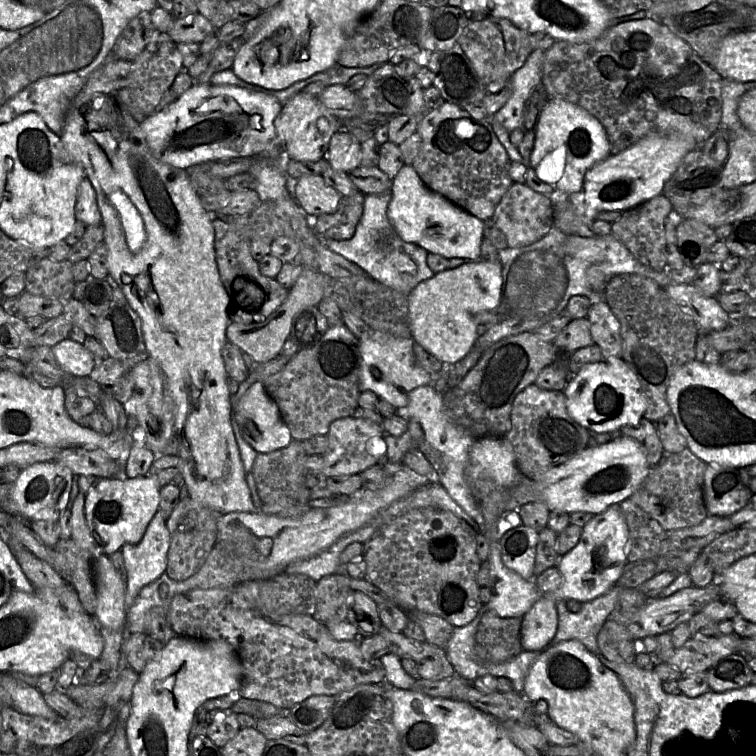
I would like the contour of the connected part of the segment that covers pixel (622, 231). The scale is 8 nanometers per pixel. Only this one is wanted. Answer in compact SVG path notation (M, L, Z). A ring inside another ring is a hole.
M662 194L658 195L622 212L620 218L611 224L611 233L641 264L655 271L667 271L665 220L671 212L670 201Z

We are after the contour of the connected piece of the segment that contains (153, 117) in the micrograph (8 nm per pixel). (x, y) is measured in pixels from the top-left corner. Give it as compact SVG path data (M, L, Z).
M194 83L173 103L152 113L140 122L140 128L152 155L159 161L179 169L200 163L239 157L271 158L284 156L277 141L274 121L283 104L273 95L232 85Z

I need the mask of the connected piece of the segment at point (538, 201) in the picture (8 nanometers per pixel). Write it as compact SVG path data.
M514 182L496 206L492 220L504 233L508 248L529 245L543 238L553 226L551 199L532 190L526 184Z

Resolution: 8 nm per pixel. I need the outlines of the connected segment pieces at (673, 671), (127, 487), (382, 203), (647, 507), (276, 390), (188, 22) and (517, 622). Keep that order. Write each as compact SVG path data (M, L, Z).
M735 633L725 636L696 636L675 649L666 663L657 663L654 673L662 682L678 681L682 674L707 671L722 658L742 653L743 638Z
M118 475L100 478L85 497L85 517L98 549L105 555L121 550L123 545L138 544L159 510L160 486L154 476L125 478Z
M391 188L379 195L365 195L363 214L354 236L349 240L324 241L331 251L357 264L371 278L408 295L419 283L435 274L426 262L428 252L418 245L403 241L389 222L387 208L390 200Z
M688 448L666 454L654 467L630 499L657 520L665 531L689 528L702 523L709 515L704 499L704 473L706 463Z
M343 324L330 326L316 344L300 349L281 371L262 382L269 396L278 405L292 438L304 441L316 435L327 435L331 424L338 419L353 417L359 406L358 399L361 393L359 389L360 369L359 340Z
M200 13L175 19L167 32L175 43L201 43L208 35L217 32L212 23Z
M488 609L477 626L474 660L480 665L500 664L520 654L522 621L523 617L503 618Z

